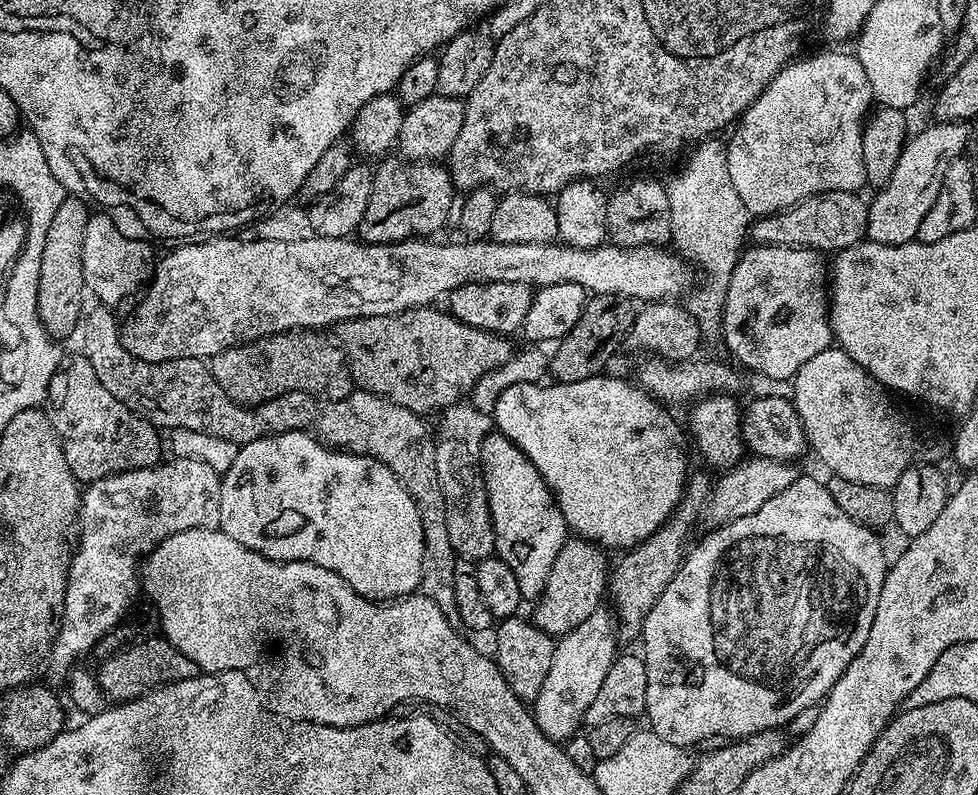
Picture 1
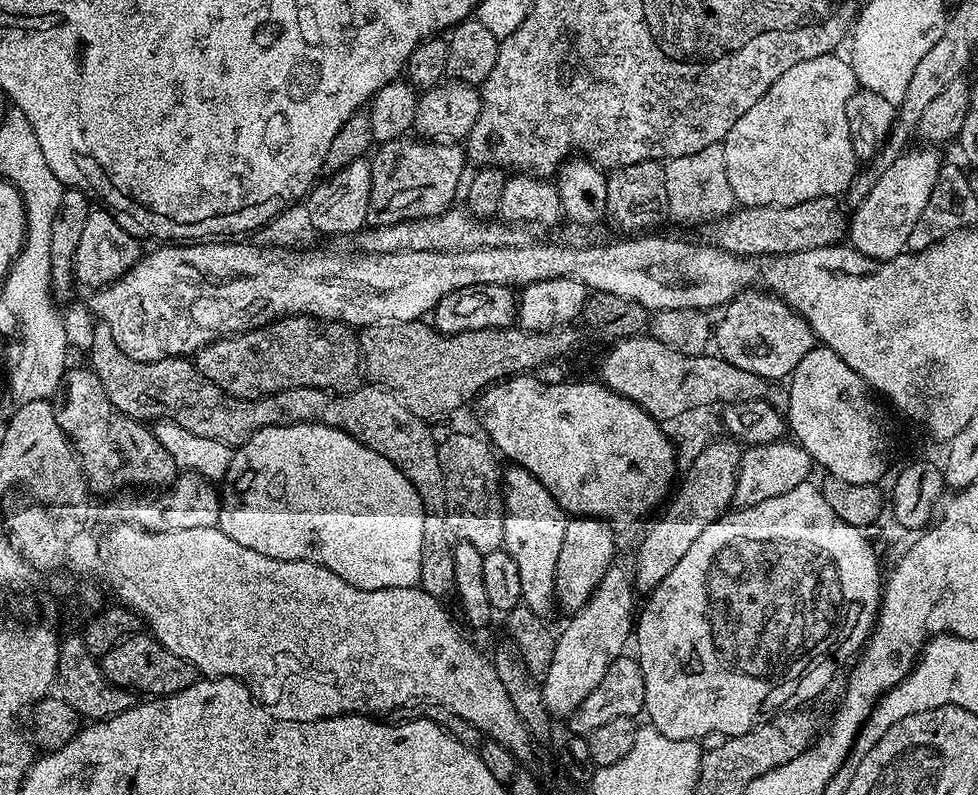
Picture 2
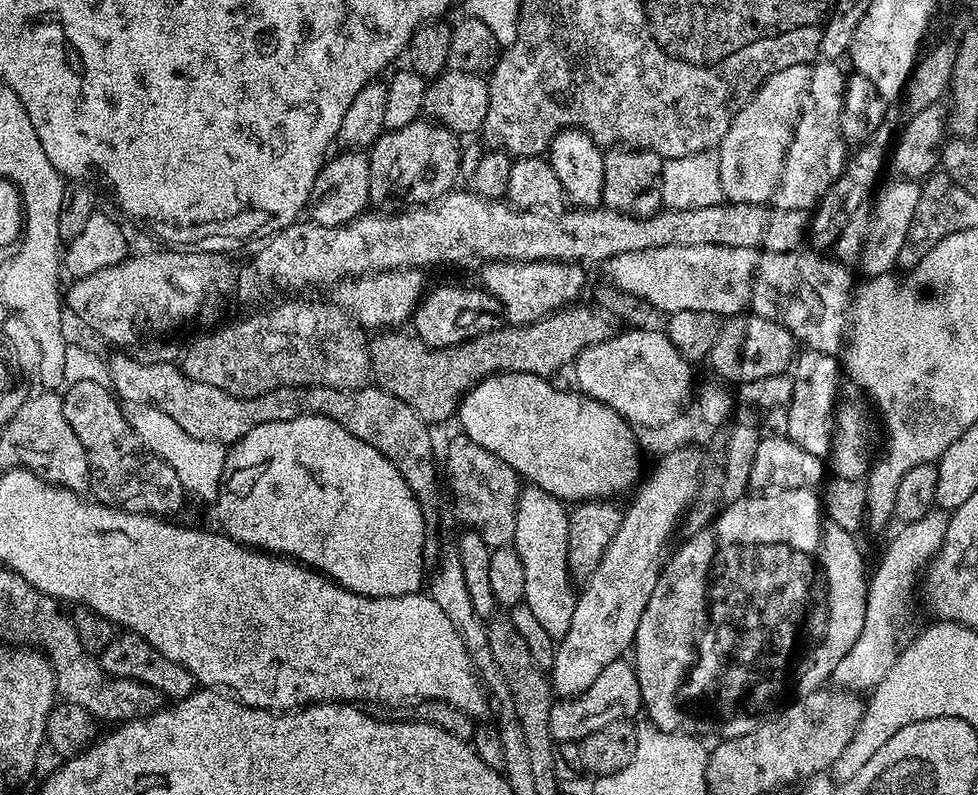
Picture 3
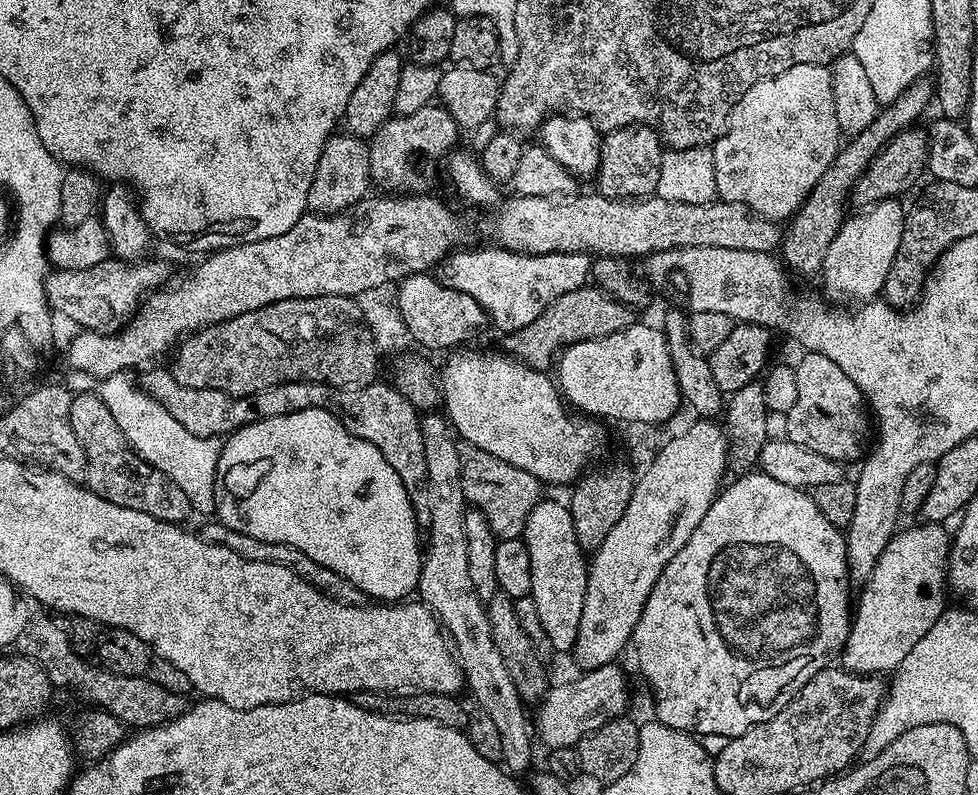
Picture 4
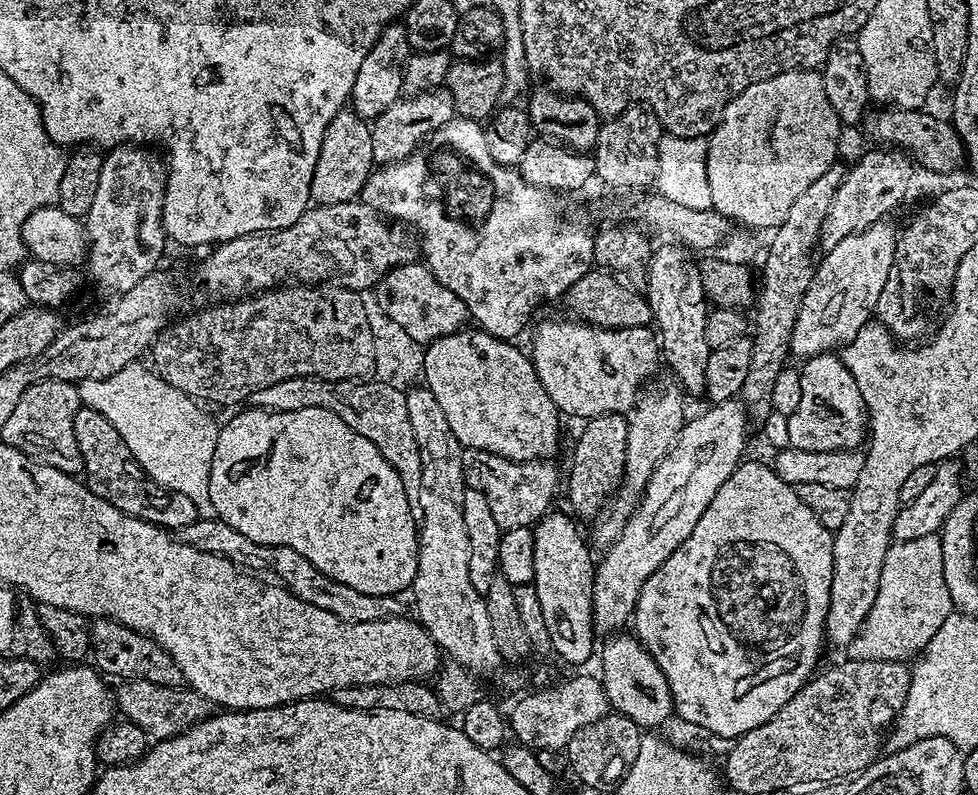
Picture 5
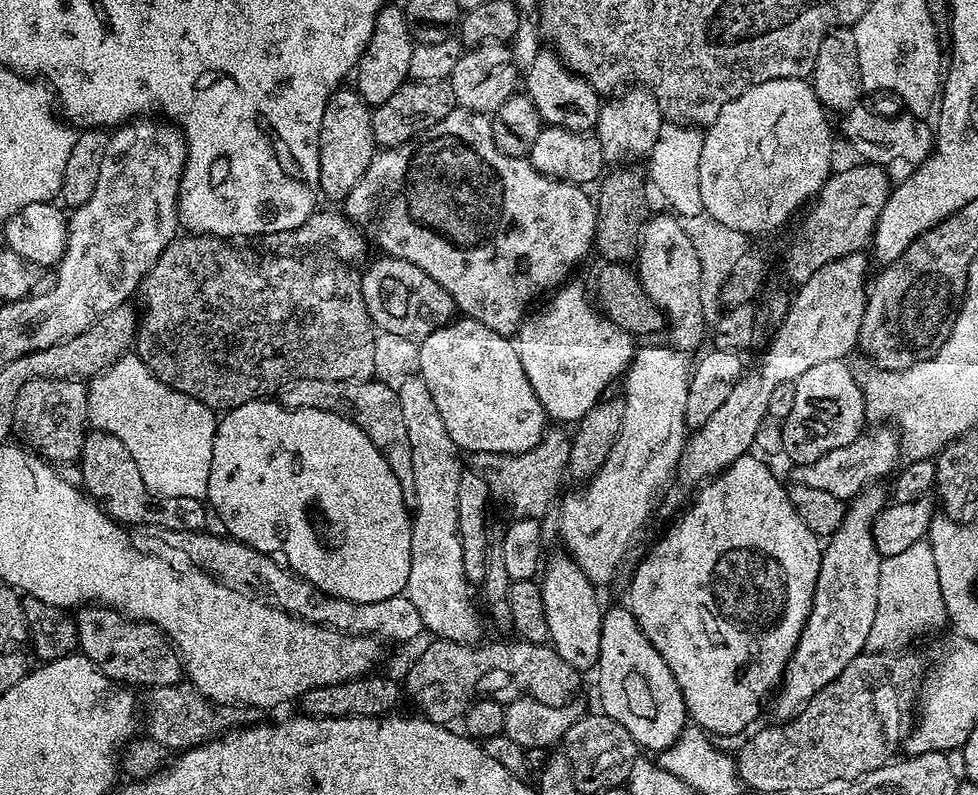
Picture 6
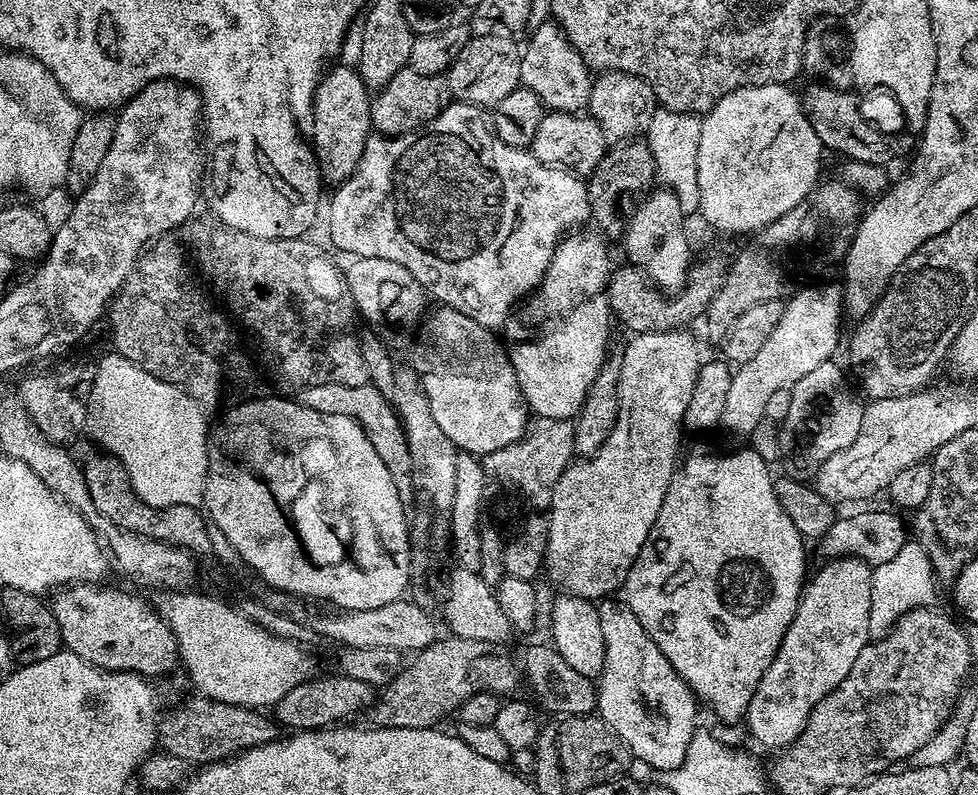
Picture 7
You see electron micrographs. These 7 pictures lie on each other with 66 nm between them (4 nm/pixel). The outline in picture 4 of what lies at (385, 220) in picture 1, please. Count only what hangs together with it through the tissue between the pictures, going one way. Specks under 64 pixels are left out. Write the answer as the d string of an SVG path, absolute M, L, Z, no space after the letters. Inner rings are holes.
M436 102L414 110L414 114L393 115L370 137L371 183L388 194L427 193L436 180L436 163L457 147L456 132L456 119Z

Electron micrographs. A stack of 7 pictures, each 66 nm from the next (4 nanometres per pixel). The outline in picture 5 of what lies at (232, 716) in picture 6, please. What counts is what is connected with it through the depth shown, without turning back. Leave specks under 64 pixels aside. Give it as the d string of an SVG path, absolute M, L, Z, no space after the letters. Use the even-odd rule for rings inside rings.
M125 680L114 688L114 704L123 719L134 722L153 741L169 740L186 729L193 728L201 720L208 719L210 705L208 699L190 687L171 688L158 686L154 682Z

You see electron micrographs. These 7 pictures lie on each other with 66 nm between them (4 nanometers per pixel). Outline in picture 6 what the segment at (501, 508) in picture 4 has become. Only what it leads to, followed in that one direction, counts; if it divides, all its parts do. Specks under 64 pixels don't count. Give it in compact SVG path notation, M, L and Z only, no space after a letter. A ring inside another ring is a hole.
M552 426L545 431L544 435L540 437L540 441L538 442L538 446L534 446L530 450L526 450L525 452L515 452L515 454L506 454L505 452L477 452L475 455L471 457L472 464L470 464L471 471L474 471L480 475L482 478L482 482L486 482L486 486L488 487L488 494L489 497L493 501L496 500L500 504L505 504L506 507L509 508L510 511L513 513L511 514L513 517L516 518L544 518L544 515L547 514L548 512L548 507L555 505L558 500L558 495L556 496L556 491L559 490L560 488L560 479L565 479L566 476L566 469L568 466L568 459L570 458L570 446L572 445L572 438L571 435L566 431L565 433L563 432L562 429L563 427L560 426Z

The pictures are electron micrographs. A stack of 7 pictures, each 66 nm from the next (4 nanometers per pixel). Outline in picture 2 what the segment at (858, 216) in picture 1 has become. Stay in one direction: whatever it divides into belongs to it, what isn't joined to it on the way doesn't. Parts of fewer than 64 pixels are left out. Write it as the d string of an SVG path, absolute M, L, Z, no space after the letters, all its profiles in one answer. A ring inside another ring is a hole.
M823 196L794 206L765 208L737 207L732 215L719 221L715 247L738 256L785 256L827 244L839 244L846 236L846 212L839 208L837 197Z

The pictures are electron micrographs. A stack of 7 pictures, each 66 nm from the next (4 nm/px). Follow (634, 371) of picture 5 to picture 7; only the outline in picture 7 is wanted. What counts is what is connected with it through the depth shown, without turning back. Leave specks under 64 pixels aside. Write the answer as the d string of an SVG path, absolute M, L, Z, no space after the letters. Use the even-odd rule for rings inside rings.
M576 230L564 237L552 256L550 266L540 284L513 311L502 329L506 351L518 374L518 386L522 390L528 411L533 417L572 420L579 412L594 378L609 355L608 349L608 248L605 237L595 231Z

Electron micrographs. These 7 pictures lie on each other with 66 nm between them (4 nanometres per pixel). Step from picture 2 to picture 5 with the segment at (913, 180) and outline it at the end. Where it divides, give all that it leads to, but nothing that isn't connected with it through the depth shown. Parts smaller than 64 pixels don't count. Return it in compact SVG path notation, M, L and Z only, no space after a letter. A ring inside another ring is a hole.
M888 222L871 224L856 236L847 236L838 242L838 246L827 249L824 257L819 257L815 265L813 281L801 300L800 309L794 322L791 355L807 358L831 353L841 346L849 344L862 330L865 324L873 319L878 306L878 294L882 294L882 286L886 286L886 274L890 274L890 266L894 262L894 250L898 239L897 229L892 229Z

